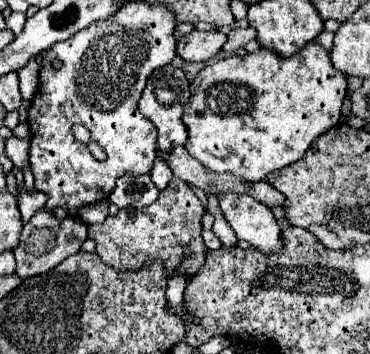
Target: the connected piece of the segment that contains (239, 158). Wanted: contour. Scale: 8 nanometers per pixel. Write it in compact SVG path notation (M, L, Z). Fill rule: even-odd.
M307 43L291 57L277 57L269 49L257 53L231 55L207 65L191 83L191 99L183 107L183 123L189 131L185 149L215 173L233 173L243 181L263 181L269 173L281 171L303 157L309 145L341 117L341 105L347 95L347 81L329 59L329 53L315 43Z

